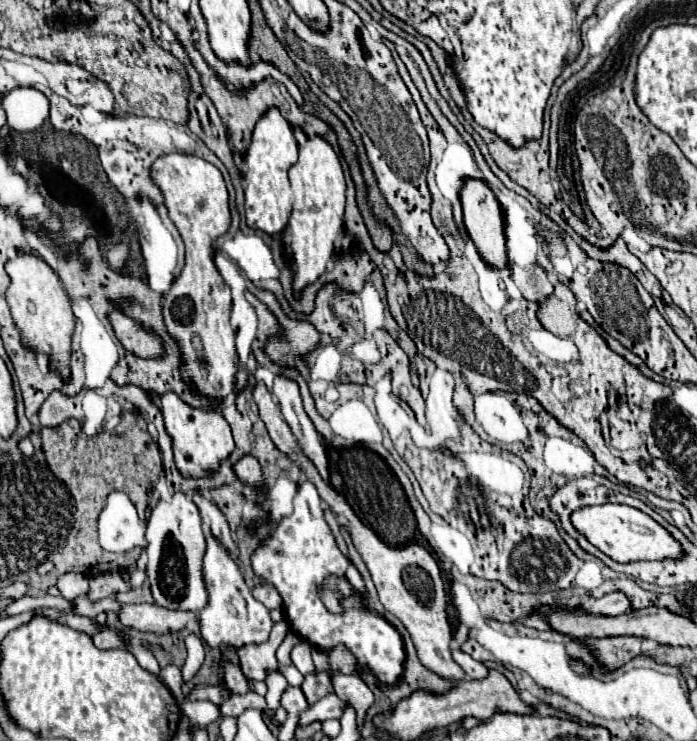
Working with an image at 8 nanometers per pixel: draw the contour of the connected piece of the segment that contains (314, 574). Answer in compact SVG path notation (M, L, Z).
M311 482L299 484L293 502L293 514L283 518L273 528L273 532L257 546L257 550L251 556L251 566L255 576L277 588L277 592L283 598L285 620L301 640L325 652L337 646L345 646L345 650L355 656L357 666L369 668L383 686L393 686L401 678L405 662L403 640L399 632L391 624L387 624L383 616L369 612L361 596L357 594L341 598L341 614L331 614L323 606L319 588L325 584L327 576L345 578L349 560L337 548L335 536L321 508L319 492L317 488L313 488Z

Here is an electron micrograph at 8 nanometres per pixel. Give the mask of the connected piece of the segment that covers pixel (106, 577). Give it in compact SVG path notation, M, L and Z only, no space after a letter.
M109 572L109 574L101 574L101 576L91 576L91 588L89 588L89 598L91 600L101 600L105 596L117 594L117 592L129 592L131 586L125 584L125 580L121 578L119 572Z

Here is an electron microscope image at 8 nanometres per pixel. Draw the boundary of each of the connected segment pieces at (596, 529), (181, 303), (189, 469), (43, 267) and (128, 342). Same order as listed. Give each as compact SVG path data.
M599 504L583 506L571 512L571 524L579 534L583 534L595 548L615 562L633 562L633 560L663 560L665 556L681 556L679 544L647 514L631 506L621 504Z
M167 154L157 158L149 168L153 184L161 190L165 198L165 206L169 212L171 222L177 226L185 250L187 250L187 262L181 272L181 276L173 282L171 290L167 292L163 300L163 322L167 332L173 336L173 340L179 346L181 352L181 380L191 386L195 396L213 398L217 404L221 404L229 394L233 394L235 388L235 374L237 374L237 352L235 352L235 332L229 324L231 314L231 290L223 276L219 274L215 262L213 262L213 240L223 236L229 230L231 224L231 212L229 212L229 194L223 182L221 172L205 162L199 156L193 154Z
M167 392L161 398L161 414L165 422L165 432L173 444L175 466L183 478L207 478L219 470L219 466L229 460L235 450L231 428L221 412L205 412L199 408L189 408L173 392Z
M23 252L17 258L9 260L5 270L11 278L11 286L7 290L7 302L11 308L13 322L21 336L21 344L35 354L43 354L49 360L49 366L63 380L69 380L71 378L71 366L69 366L71 334L75 328L75 316L71 310L71 300L59 276L41 258L23 254Z
M113 312L109 318L117 332L117 338L121 340L125 348L129 348L129 352L137 356L159 356L161 354L161 340L157 340L155 334L147 334L137 324L137 320L125 316L123 312Z

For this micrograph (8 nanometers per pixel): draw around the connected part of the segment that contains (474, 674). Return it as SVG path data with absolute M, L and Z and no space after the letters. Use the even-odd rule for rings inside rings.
M453 650L453 658L465 670L467 678L471 678L471 680L483 680L489 674L489 670L481 662L473 660L469 654L463 654L461 650Z

